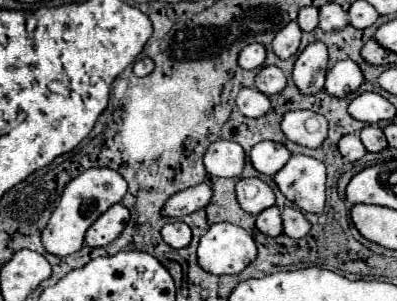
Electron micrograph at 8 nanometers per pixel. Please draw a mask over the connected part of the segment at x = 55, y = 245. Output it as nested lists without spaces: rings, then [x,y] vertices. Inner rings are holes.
[[[91,167],[73,181],[69,181],[69,185],[61,195],[59,205],[55,207],[47,227],[41,233],[47,253],[53,253],[57,257],[67,257],[79,251],[83,247],[85,231],[99,219],[99,215],[103,215],[109,207],[119,203],[125,193],[127,193],[127,181],[117,171],[107,167]]]

